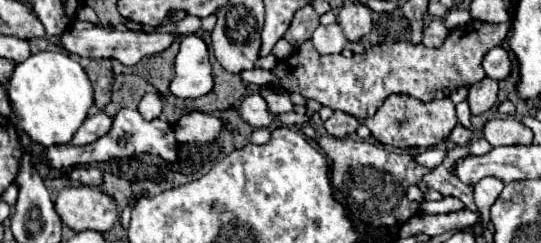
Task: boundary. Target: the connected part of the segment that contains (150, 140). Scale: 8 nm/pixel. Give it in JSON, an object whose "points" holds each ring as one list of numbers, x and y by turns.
{"points":[[120,110,114,116,114,124,110,128,110,132,106,136,102,136,100,140,94,140,92,144,86,146,72,146,72,144,58,144,52,146,44,152,44,164,48,164,50,168,72,168,72,166,84,166,84,164,96,164,96,162,106,162,110,158,126,158,126,156,134,156,138,152,148,152,148,154,158,154,160,158,164,158,166,162,174,162,178,160,178,142,174,138,174,126,162,122,162,120,152,120,146,122,138,110]]}

